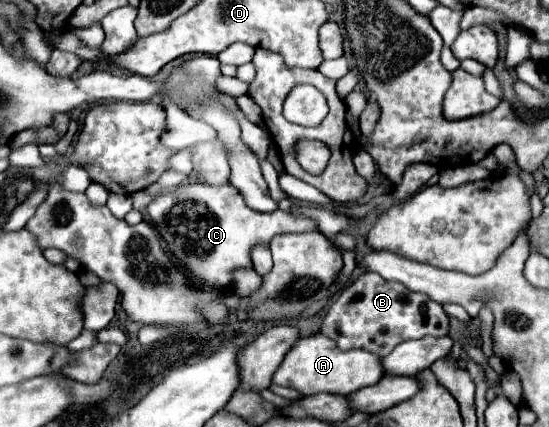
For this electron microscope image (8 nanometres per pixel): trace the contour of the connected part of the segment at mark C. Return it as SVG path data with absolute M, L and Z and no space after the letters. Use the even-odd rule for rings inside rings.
M188 184L178 192L172 192L168 196L162 196L154 200L148 208L150 220L156 224L158 232L168 244L168 250L176 258L176 262L190 270L192 286L194 288L206 288L206 290L232 290L232 272L236 268L252 268L250 262L250 250L256 244L268 244L276 234L290 232L290 220L294 220L294 232L312 232L316 230L316 222L304 216L294 216L284 210L276 210L272 214L262 214L256 210L250 210L244 202L244 196L234 190L232 184L224 186L208 186L208 184Z

